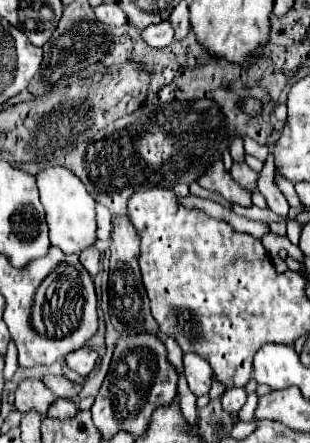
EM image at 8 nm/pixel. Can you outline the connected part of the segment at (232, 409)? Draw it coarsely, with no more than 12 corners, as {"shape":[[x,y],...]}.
{"shape":[[228,388],[220,400],[228,414],[238,414],[246,402],[244,388]]}

